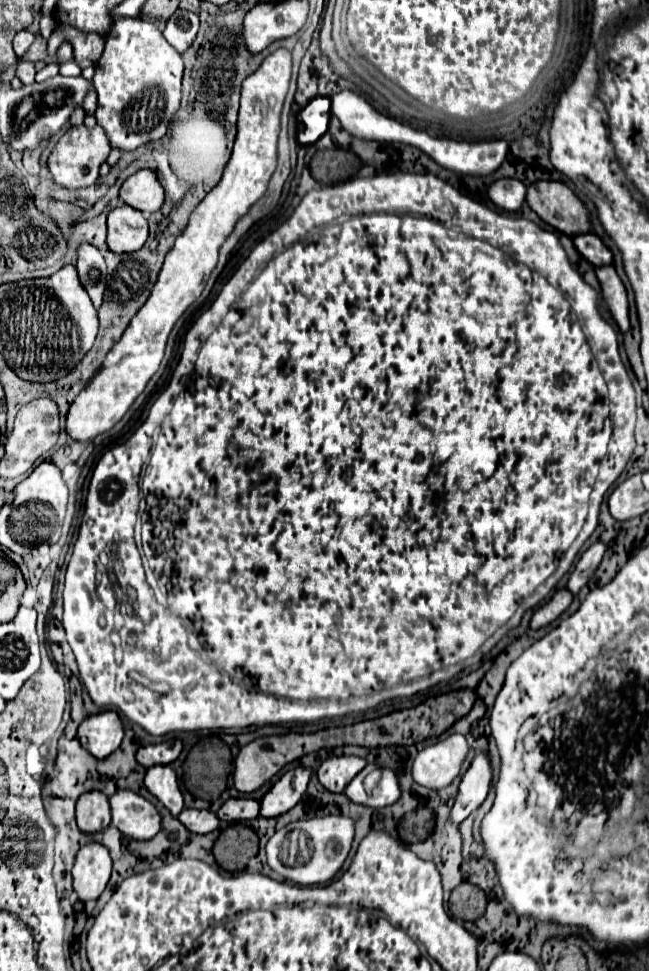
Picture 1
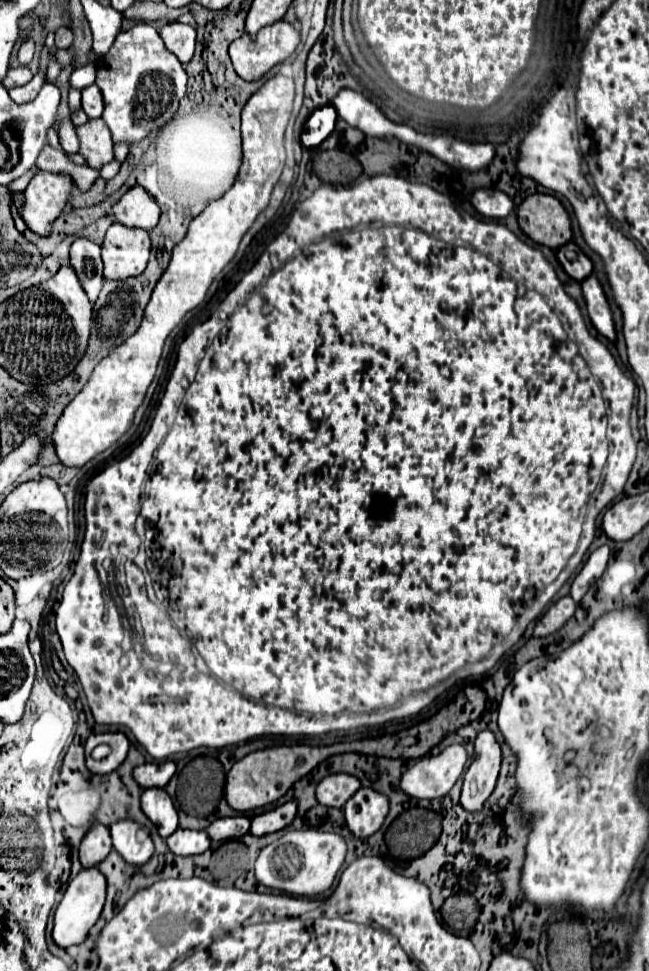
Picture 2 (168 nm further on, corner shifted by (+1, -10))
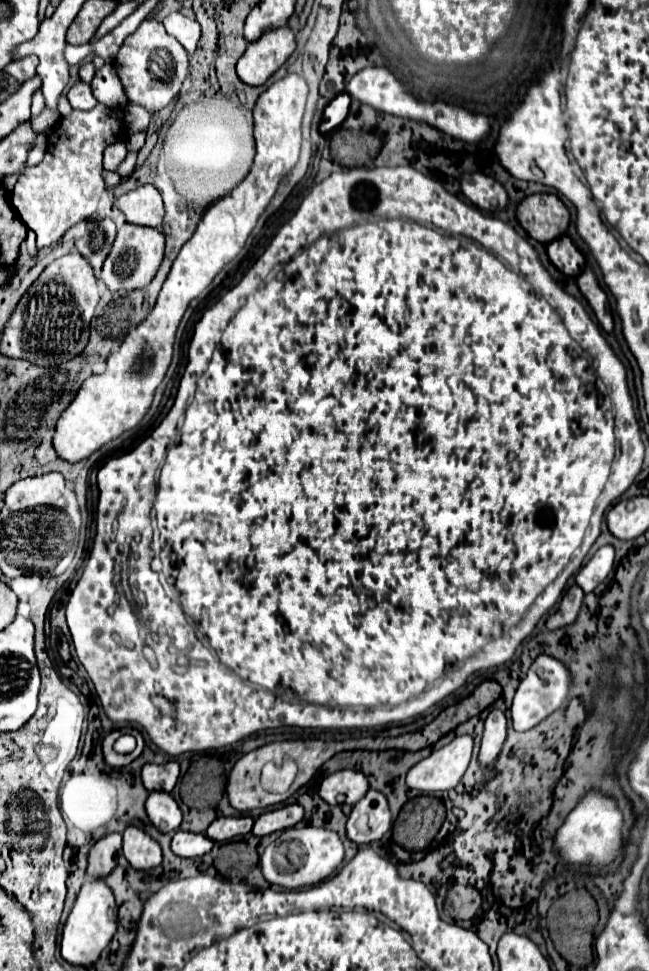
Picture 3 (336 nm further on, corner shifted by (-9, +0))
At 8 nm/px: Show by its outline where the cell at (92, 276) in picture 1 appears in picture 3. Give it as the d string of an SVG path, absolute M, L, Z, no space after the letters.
M104 218L88 222L86 234L76 240L78 252L90 262L96 276L100 274L100 266L104 264L104 258L112 248L114 236L116 236L116 224L110 218Z

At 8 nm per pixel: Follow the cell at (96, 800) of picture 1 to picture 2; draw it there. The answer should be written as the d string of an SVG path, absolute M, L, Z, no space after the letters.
M96 824L90 828L90 832L84 836L82 844L80 844L80 864L82 868L94 868L98 866L102 860L106 860L106 856L112 850L112 838L106 826Z

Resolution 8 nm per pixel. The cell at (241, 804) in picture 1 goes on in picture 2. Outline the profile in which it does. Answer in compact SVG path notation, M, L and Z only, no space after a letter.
M234 816L234 818L218 818L208 828L206 834L214 842L226 842L232 838L240 838L248 834L250 820L246 816Z

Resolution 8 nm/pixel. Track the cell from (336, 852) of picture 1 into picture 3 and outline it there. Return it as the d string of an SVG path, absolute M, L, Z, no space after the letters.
M304 826L304 828L288 828L280 834L278 840L266 846L260 866L262 874L270 884L296 890L304 886L314 886L332 876L344 862L344 844L340 836L332 830L326 828L314 828L314 826Z

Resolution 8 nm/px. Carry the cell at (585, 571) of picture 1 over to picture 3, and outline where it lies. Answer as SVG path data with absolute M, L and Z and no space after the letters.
M602 546L578 572L576 576L576 584L584 590L584 592L592 592L600 582L606 580L606 576L610 574L614 564L614 546Z

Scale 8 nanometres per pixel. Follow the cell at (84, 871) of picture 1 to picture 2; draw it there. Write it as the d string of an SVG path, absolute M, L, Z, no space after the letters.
M98 868L82 870L70 882L70 886L68 886L62 902L56 908L56 914L54 914L54 930L52 930L52 940L56 942L56 946L70 948L70 946L82 944L86 940L90 928L100 918L100 912L102 912L102 906L104 906L104 898L106 898L106 880L100 874L100 870Z

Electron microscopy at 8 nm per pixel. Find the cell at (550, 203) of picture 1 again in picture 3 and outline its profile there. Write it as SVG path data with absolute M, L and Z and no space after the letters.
M556 194L526 196L516 212L522 228L538 242L560 238L570 226L570 210Z

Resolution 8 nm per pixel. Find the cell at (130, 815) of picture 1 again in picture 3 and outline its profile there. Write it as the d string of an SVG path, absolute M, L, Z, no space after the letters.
M128 826L124 830L122 852L136 870L148 870L162 862L160 844L138 826Z

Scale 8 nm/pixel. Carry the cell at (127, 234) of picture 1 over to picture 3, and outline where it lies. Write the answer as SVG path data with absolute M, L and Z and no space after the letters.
M126 222L116 234L114 246L102 266L100 278L106 282L110 292L118 292L118 294L124 294L136 288L144 288L154 278L162 262L162 256L164 256L164 234L160 230Z

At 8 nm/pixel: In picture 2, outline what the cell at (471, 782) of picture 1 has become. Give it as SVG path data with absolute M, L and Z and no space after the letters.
M482 730L476 736L476 750L474 750L472 764L464 774L460 804L466 810L470 812L480 810L486 798L492 794L500 772L500 758L502 752L496 736L490 730Z

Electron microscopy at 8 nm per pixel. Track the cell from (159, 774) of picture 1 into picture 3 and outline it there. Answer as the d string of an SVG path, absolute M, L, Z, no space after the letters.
M164 790L150 792L150 796L146 800L146 812L148 812L148 818L152 820L152 824L160 832L174 832L182 824L182 812L180 812L174 796Z

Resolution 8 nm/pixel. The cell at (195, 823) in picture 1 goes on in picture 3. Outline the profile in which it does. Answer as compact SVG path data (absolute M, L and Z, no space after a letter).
M176 830L174 838L172 838L172 852L182 856L182 858L204 856L204 854L208 854L212 850L212 846L214 846L214 842L208 840L206 834Z

